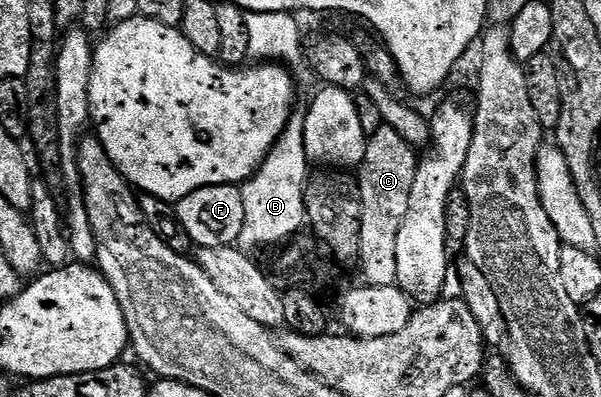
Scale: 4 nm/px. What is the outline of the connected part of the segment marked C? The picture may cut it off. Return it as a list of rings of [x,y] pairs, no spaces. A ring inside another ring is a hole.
[[[382,126],[373,136],[368,137],[367,154],[359,169],[361,185],[361,201],[363,202],[363,218],[361,219],[361,241],[359,250],[361,258],[359,269],[365,275],[364,283],[368,287],[394,286],[397,282],[395,270],[395,242],[399,238],[399,226],[403,226],[403,218],[407,218],[407,198],[411,198],[411,186],[415,182],[415,174],[419,163],[419,152],[414,145],[407,143],[394,128]]]

